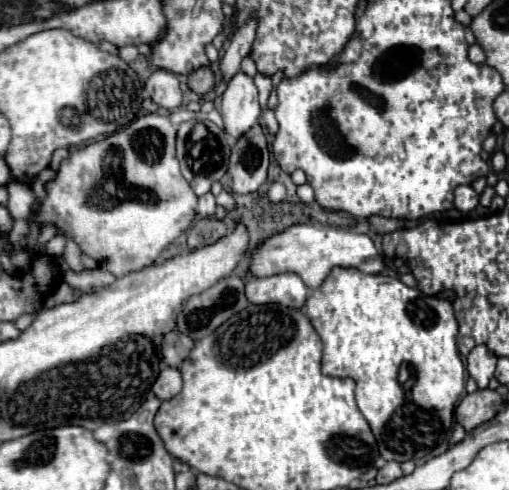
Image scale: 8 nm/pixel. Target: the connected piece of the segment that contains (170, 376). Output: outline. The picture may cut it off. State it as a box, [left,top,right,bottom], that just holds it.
[152,367,182,401]

